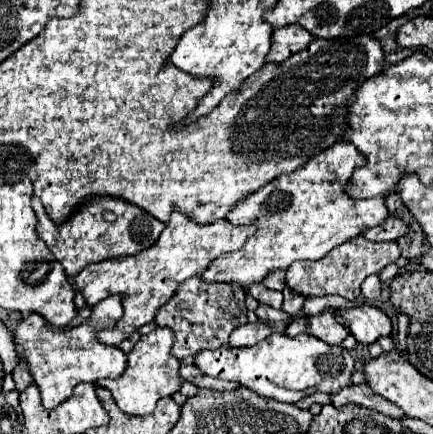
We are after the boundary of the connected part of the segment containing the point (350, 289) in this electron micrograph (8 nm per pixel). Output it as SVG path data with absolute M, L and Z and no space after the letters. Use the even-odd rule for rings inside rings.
M356 236L346 244L336 246L316 262L294 262L286 272L286 286L292 288L296 294L302 294L304 298L338 294L352 302L360 294L362 282L370 274L380 274L382 268L396 262L398 256L400 248L396 242L370 242L364 236Z

